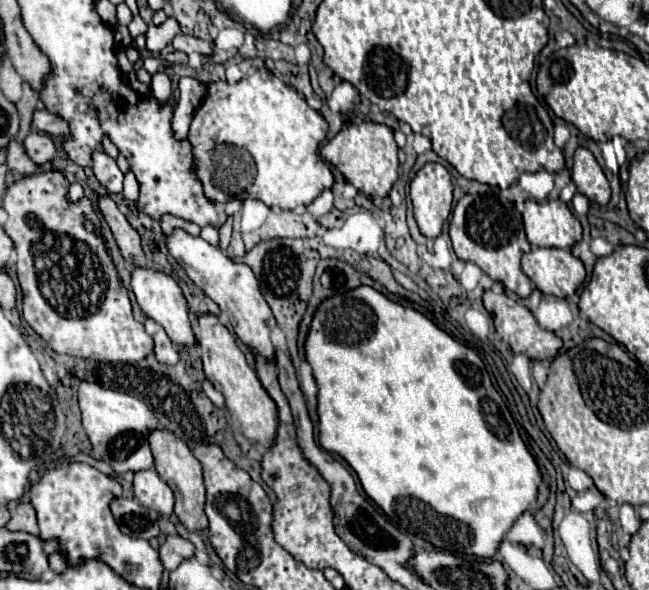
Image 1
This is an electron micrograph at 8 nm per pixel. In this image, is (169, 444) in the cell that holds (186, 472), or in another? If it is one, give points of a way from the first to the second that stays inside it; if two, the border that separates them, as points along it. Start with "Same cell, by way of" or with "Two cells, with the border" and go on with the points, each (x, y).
Same cell, by way of (178, 463)

